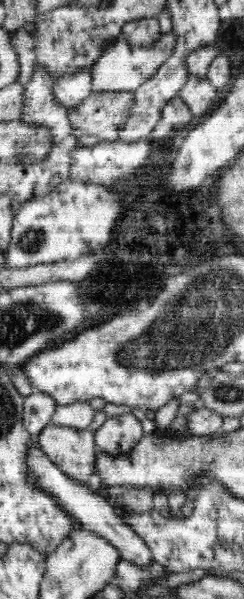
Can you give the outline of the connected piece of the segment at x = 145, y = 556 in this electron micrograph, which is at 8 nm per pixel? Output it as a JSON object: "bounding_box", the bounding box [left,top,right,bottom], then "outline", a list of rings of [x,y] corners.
{"bounding_box":[26,436,154,568],"outline":[[[31,436],[29,450],[26,453],[28,453],[26,456],[28,475],[31,473],[36,475],[36,487],[40,487],[48,495],[56,498],[62,508],[74,519],[77,518],[77,522],[82,524],[84,529],[94,531],[100,537],[110,541],[110,544],[118,549],[121,560],[127,560],[140,568],[148,568],[152,564],[154,561],[152,551],[144,539],[140,538],[138,533],[122,520],[120,512],[106,501],[106,496],[102,495],[98,489],[94,489],[86,482],[77,482],[68,478],[51,460],[48,460],[40,447],[39,436]]]}

